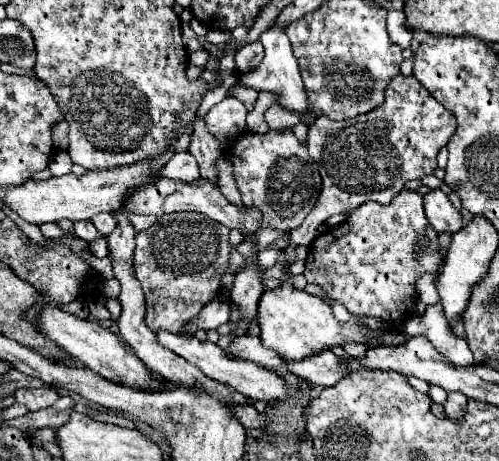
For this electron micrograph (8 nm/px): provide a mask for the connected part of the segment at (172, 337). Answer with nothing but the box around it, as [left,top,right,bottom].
[156,330,288,402]

